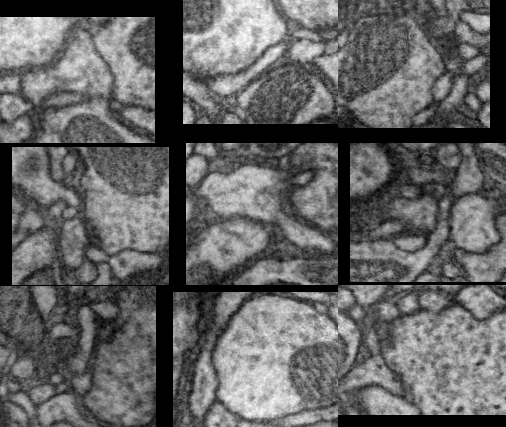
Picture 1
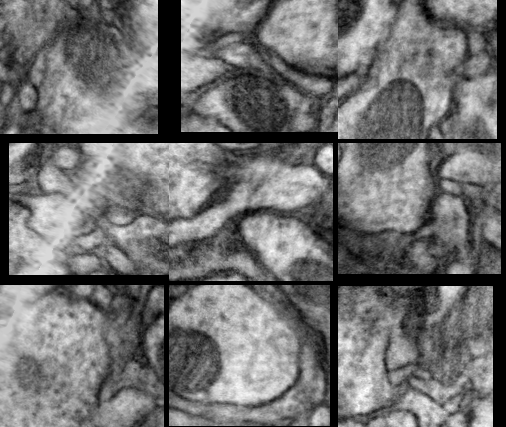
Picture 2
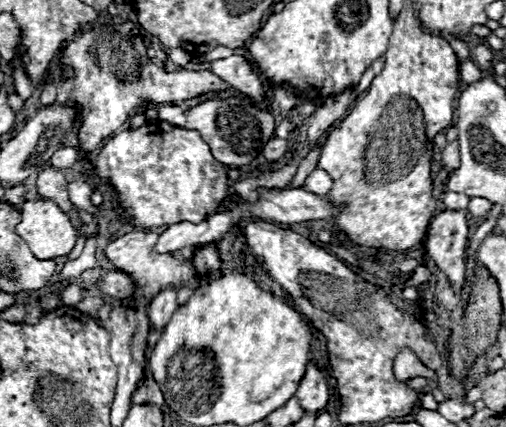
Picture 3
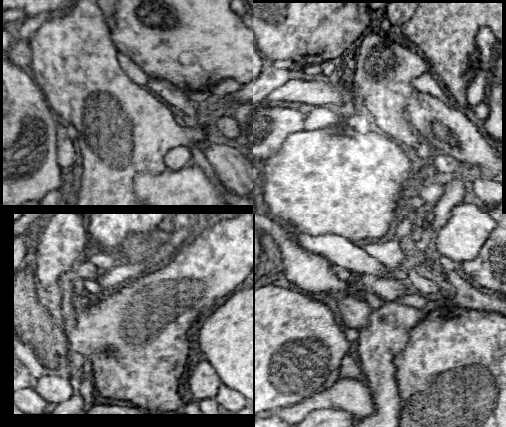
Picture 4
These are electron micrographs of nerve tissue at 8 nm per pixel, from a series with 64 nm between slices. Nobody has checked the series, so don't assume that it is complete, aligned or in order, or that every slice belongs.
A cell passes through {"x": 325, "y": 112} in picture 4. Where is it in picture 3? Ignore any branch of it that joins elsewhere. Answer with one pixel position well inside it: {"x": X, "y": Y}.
{"x": 173, "y": 115}

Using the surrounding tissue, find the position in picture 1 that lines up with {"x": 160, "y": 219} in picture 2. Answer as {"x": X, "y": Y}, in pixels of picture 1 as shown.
{"x": 364, "y": 242}

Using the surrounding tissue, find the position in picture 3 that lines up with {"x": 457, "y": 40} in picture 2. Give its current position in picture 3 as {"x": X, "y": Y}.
{"x": 446, "y": 54}

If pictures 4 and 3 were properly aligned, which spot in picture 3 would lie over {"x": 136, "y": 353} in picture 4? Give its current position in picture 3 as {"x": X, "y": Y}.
{"x": 379, "y": 364}

